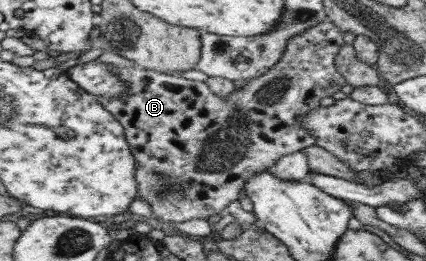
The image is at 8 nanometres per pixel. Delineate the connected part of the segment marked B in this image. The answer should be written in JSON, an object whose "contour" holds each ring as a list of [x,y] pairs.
{"contour":[[[326,20],[316,23],[309,30],[302,31],[298,35],[294,35],[294,38],[290,38],[289,44],[286,46],[285,54],[282,56],[283,60],[278,62],[277,66],[274,66],[272,71],[268,71],[265,75],[258,76],[256,79],[250,79],[248,84],[244,84],[239,89],[234,89],[228,96],[220,96],[209,87],[207,81],[188,80],[188,78],[179,77],[178,75],[171,75],[168,73],[161,73],[160,71],[135,67],[118,67],[111,66],[112,71],[116,71],[128,85],[128,92],[121,99],[110,99],[108,96],[98,96],[98,101],[104,105],[110,112],[113,112],[117,119],[121,121],[122,126],[126,128],[126,139],[129,140],[130,147],[133,148],[134,157],[138,161],[138,170],[136,170],[136,176],[138,181],[139,196],[152,208],[152,213],[157,216],[159,222],[167,224],[182,224],[188,220],[198,219],[215,219],[224,208],[235,200],[238,201],[244,195],[245,184],[248,184],[249,180],[254,178],[254,175],[258,175],[260,171],[268,171],[282,158],[284,155],[290,154],[302,148],[309,147],[310,145],[316,145],[317,140],[310,131],[306,131],[306,128],[301,126],[301,122],[298,116],[306,114],[316,110],[320,106],[320,100],[322,98],[328,98],[332,96],[334,92],[338,92],[344,84],[346,84],[345,77],[337,71],[336,58],[340,53],[344,40],[342,39],[341,29],[337,27],[332,21]]]}

